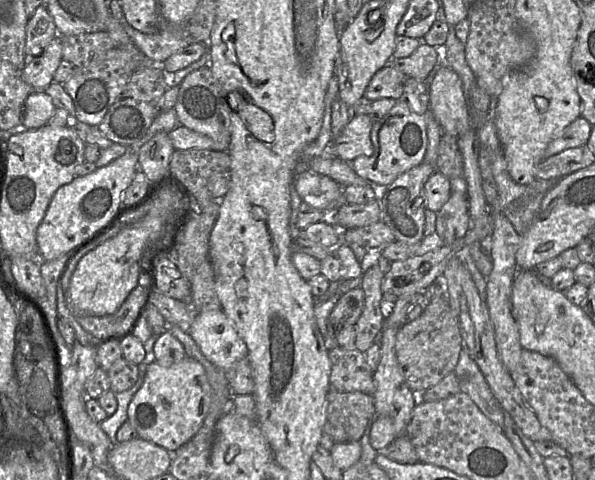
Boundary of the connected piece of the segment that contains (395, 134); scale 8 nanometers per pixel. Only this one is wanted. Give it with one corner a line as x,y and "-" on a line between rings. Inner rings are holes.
427,91
404,94
392,109
374,122
371,129
373,154
360,156
350,162
352,169
376,189
381,190
391,184
406,171
418,166
424,160
427,148
427,110
429,100

